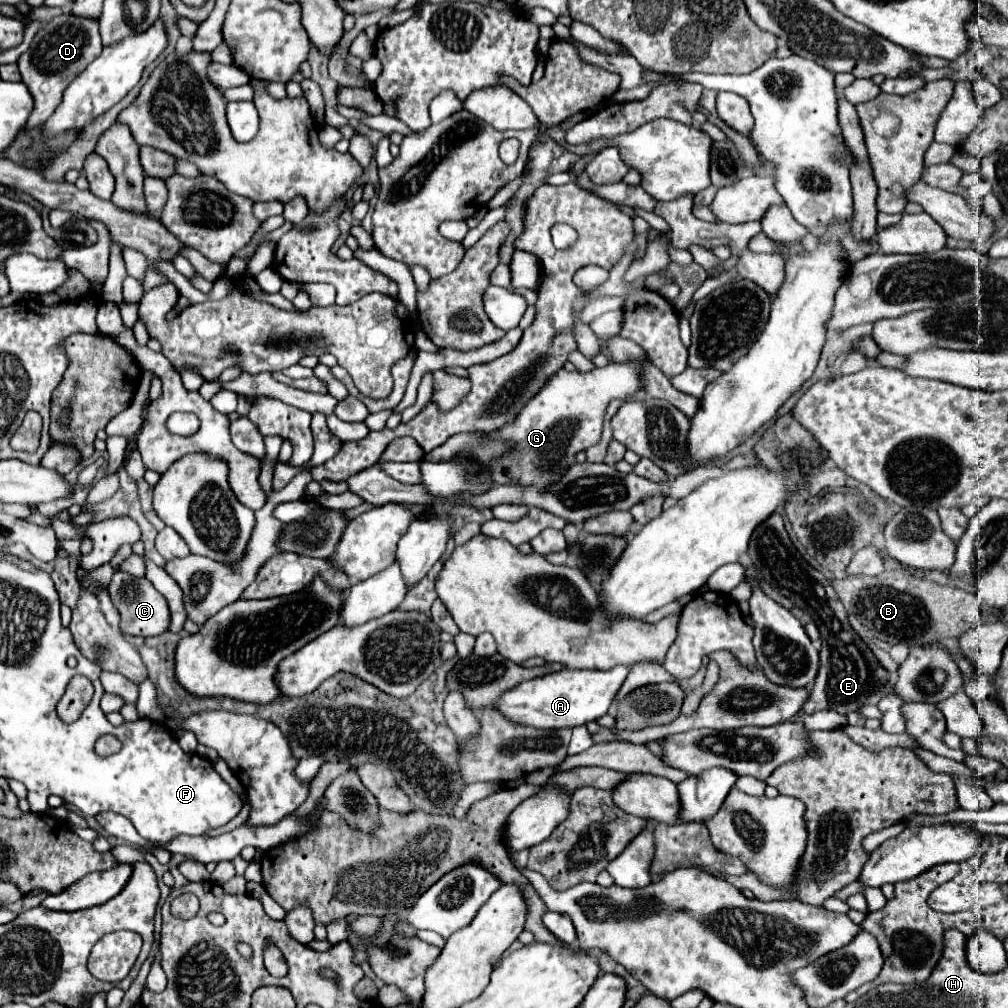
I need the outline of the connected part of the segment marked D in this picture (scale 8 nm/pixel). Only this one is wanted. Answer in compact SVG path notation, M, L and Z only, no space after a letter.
M64 12L54 16L50 22L42 24L36 32L30 48L18 58L18 68L22 74L22 82L28 86L30 94L34 96L34 110L28 118L26 128L34 128L44 124L54 110L62 102L62 94L68 84L86 70L86 66L100 56L102 40L98 34L98 20L76 16L72 12Z

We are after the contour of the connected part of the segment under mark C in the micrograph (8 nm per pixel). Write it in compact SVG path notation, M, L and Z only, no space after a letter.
M114 572L112 582L108 586L114 606L120 610L120 628L124 634L130 636L158 636L168 630L170 626L170 610L166 598L146 580L146 578L132 578L128 572Z

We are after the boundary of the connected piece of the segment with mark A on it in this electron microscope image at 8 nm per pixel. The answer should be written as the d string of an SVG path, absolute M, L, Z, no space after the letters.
M620 664L610 670L560 670L552 672L528 682L522 682L520 686L508 690L498 700L496 708L506 714L506 718L512 718L512 722L520 722L524 726L536 726L542 730L552 728L574 728L580 724L588 724L592 720L598 720L604 716L616 698L616 692L620 690L622 682L626 680L630 668Z

